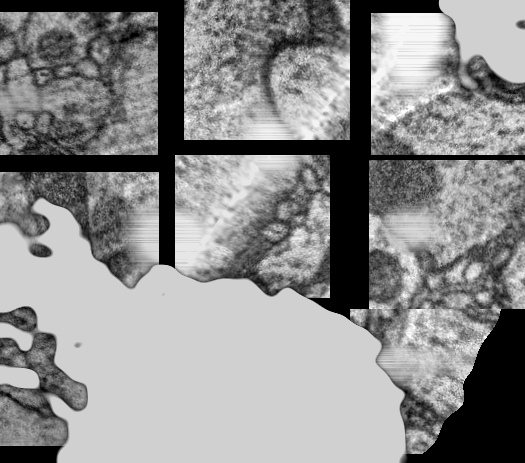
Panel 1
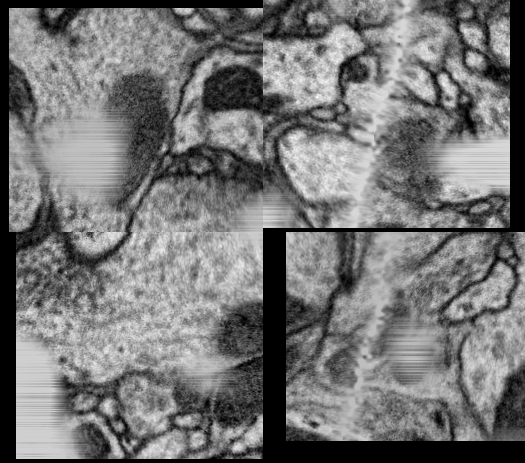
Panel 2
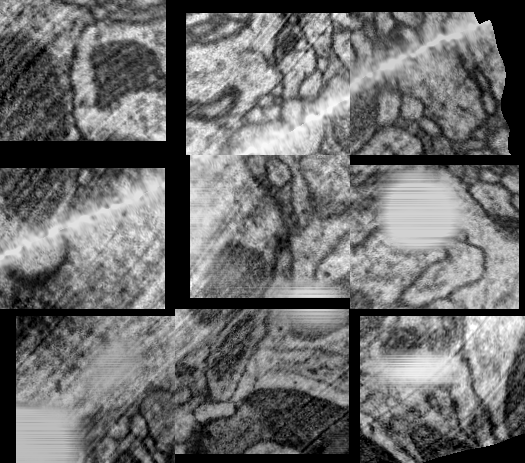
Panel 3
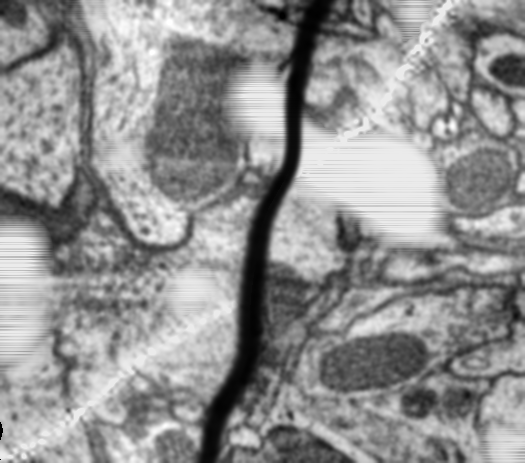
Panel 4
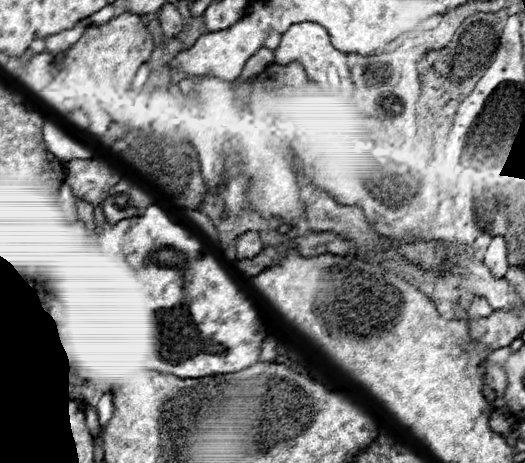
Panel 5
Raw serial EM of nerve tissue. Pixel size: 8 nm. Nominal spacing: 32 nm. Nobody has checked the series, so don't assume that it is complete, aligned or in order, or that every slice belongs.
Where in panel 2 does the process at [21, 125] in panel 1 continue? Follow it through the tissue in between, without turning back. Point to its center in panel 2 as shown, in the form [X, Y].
[198, 439]

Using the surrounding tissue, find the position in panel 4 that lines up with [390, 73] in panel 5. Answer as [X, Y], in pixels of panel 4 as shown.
[452, 415]

